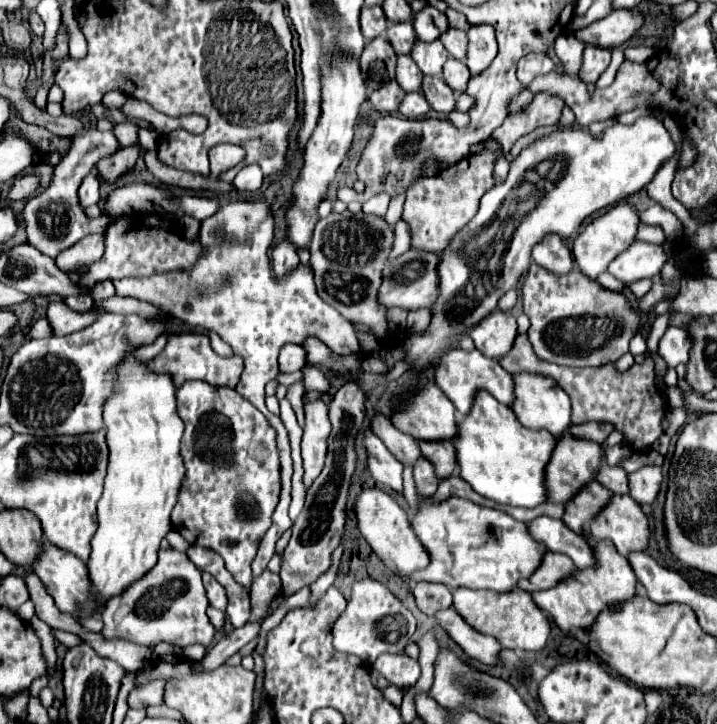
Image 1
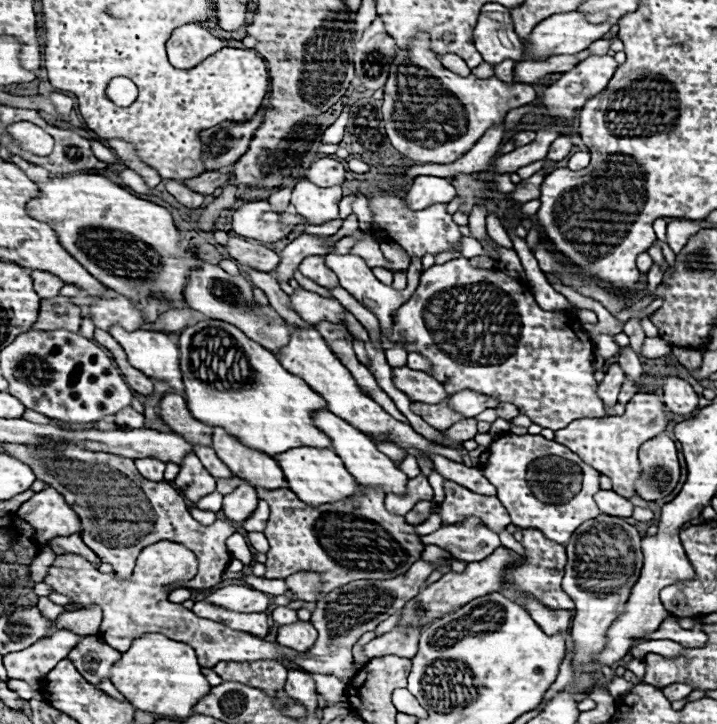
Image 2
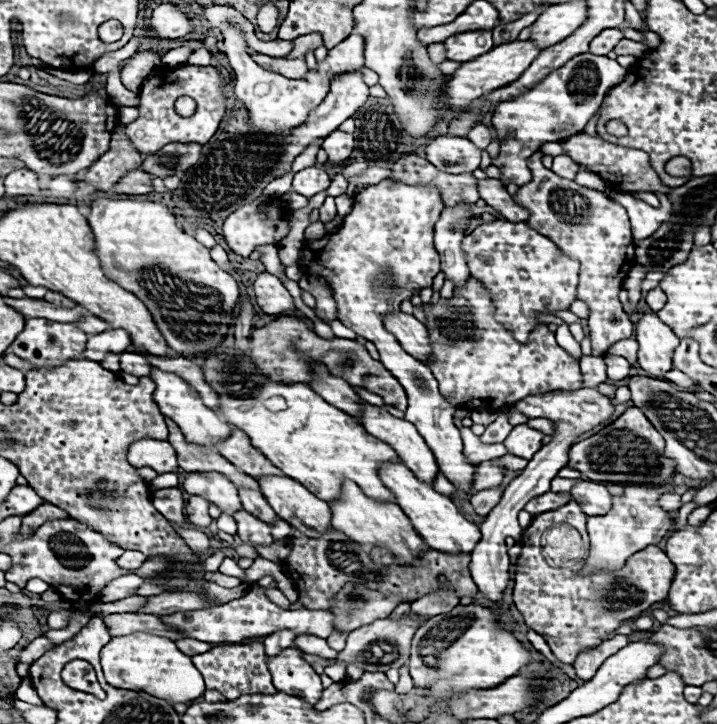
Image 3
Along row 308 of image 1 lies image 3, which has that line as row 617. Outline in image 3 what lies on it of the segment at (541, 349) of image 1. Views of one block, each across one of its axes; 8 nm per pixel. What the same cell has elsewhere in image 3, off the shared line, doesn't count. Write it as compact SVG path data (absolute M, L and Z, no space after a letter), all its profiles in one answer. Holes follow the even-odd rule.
M572 500L552 512L534 516L532 524L522 534L522 554L516 562L516 586L514 586L514 604L522 612L526 624L542 634L550 644L554 656L564 664L574 664L580 652L600 646L604 640L614 638L614 630L620 628L624 620L638 618L652 604L666 600L676 568L670 558L658 548L648 546L634 554L620 570L600 572L582 576L582 564L572 568L550 568L540 556L540 536L552 524L570 524L574 526L584 540L586 534L586 514Z

